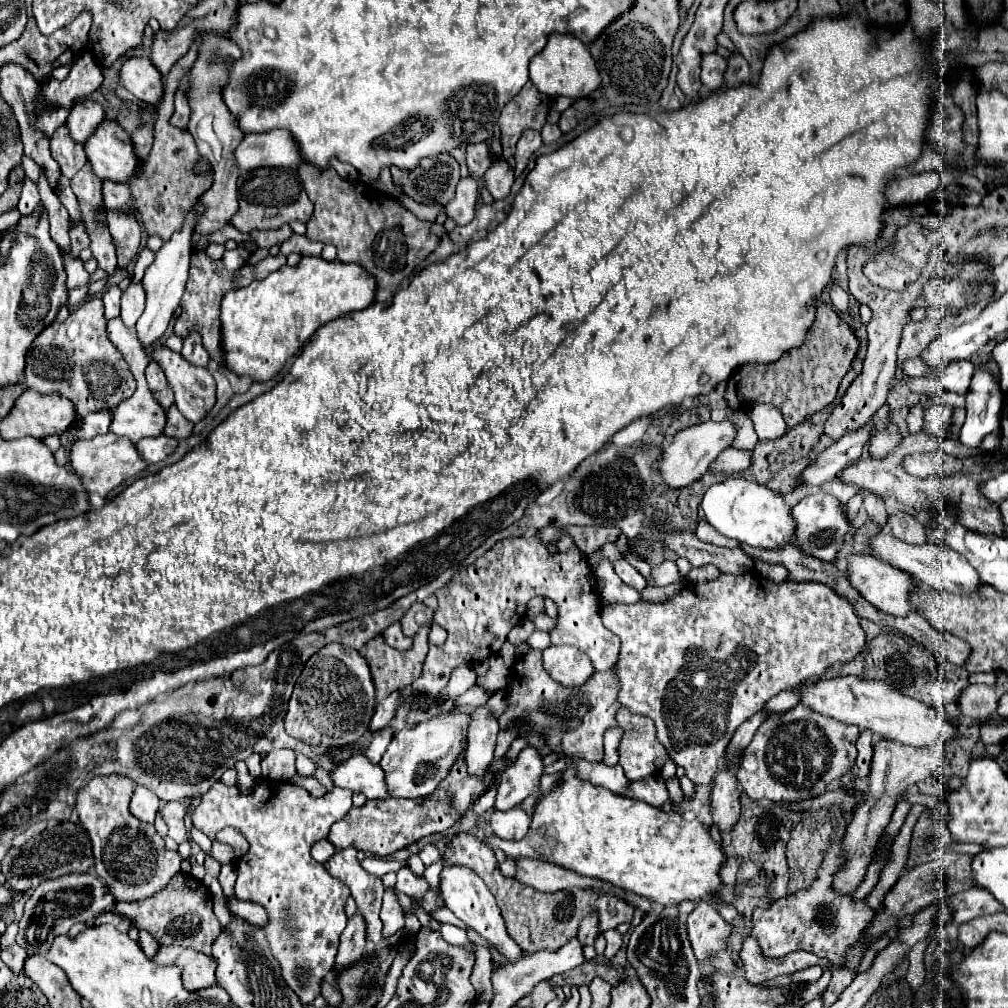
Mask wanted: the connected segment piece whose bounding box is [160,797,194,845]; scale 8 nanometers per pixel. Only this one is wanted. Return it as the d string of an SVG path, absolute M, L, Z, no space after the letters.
M184 797L182 801L170 801L170 803L166 803L160 809L160 813L162 813L162 817L164 817L164 821L166 821L168 829L170 829L170 837L178 845L184 843L184 841L188 841L186 839L186 829L184 829L184 815L186 815L192 799L194 797Z

